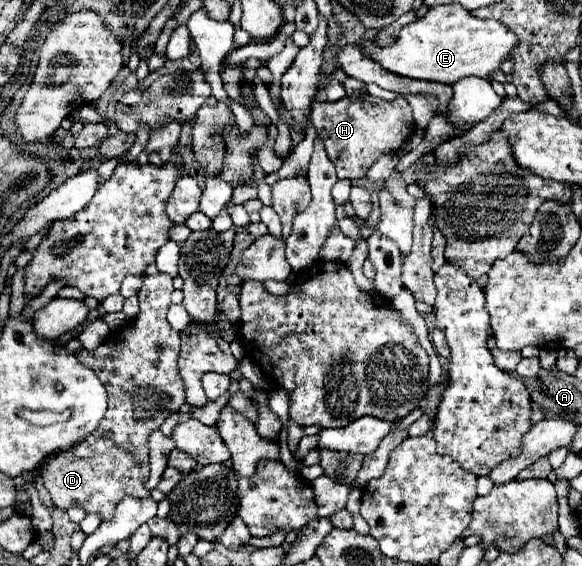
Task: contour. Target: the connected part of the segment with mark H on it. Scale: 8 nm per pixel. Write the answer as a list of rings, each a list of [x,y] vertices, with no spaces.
[[[362,93],[358,99],[344,97],[334,103],[312,103],[312,123],[316,131],[324,137],[326,153],[336,167],[338,179],[364,179],[368,169],[378,161],[384,153],[398,153],[414,133],[412,107],[406,97],[396,97],[392,101],[384,101],[380,97],[372,97]]]

